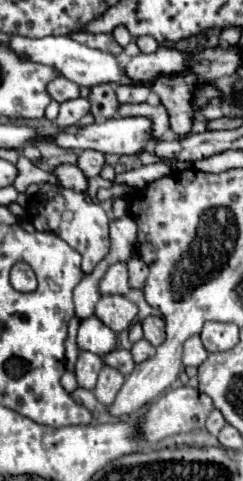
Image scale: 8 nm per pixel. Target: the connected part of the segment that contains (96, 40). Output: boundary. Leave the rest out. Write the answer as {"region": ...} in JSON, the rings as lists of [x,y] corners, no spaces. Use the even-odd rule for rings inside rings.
{"region":[[[76,32],[76,34],[70,34],[70,38],[80,42],[80,44],[86,44],[88,48],[96,48],[96,50],[102,50],[102,52],[110,52],[110,54],[120,54],[122,52],[122,48],[116,44],[116,40],[108,34]]]}

